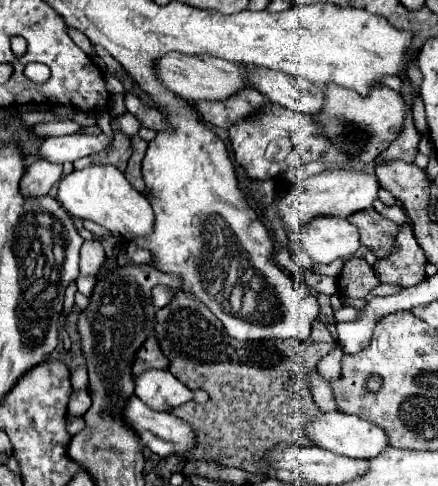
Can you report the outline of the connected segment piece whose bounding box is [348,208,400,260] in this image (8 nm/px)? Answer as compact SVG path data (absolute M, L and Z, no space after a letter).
M368 208L364 212L358 212L356 216L348 218L352 224L358 226L362 244L378 258L388 258L390 252L396 246L396 236L400 232L400 226L384 216L380 216L374 208Z

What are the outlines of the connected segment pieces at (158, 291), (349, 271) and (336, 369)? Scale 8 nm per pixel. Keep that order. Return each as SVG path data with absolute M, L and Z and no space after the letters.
M156 286L152 290L152 298L154 298L156 308L164 308L172 300L172 292L168 290L168 286Z
M350 258L344 262L340 276L336 278L338 292L344 298L366 298L368 292L378 286L374 268L362 258Z
M336 346L320 364L318 364L318 374L330 384L340 376L340 362L342 362L342 352L340 346Z

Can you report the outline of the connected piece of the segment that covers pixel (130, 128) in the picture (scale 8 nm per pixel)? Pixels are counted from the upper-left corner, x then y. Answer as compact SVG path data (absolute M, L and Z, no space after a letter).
M126 112L124 116L116 118L116 120L112 122L112 126L114 126L114 128L118 128L118 126L120 126L120 130L122 130L124 134L138 134L138 130L140 130L140 126L142 126L142 122L140 122L136 116L132 116L130 112Z

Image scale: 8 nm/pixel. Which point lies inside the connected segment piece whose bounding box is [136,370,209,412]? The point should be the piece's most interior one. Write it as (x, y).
(160, 391)

